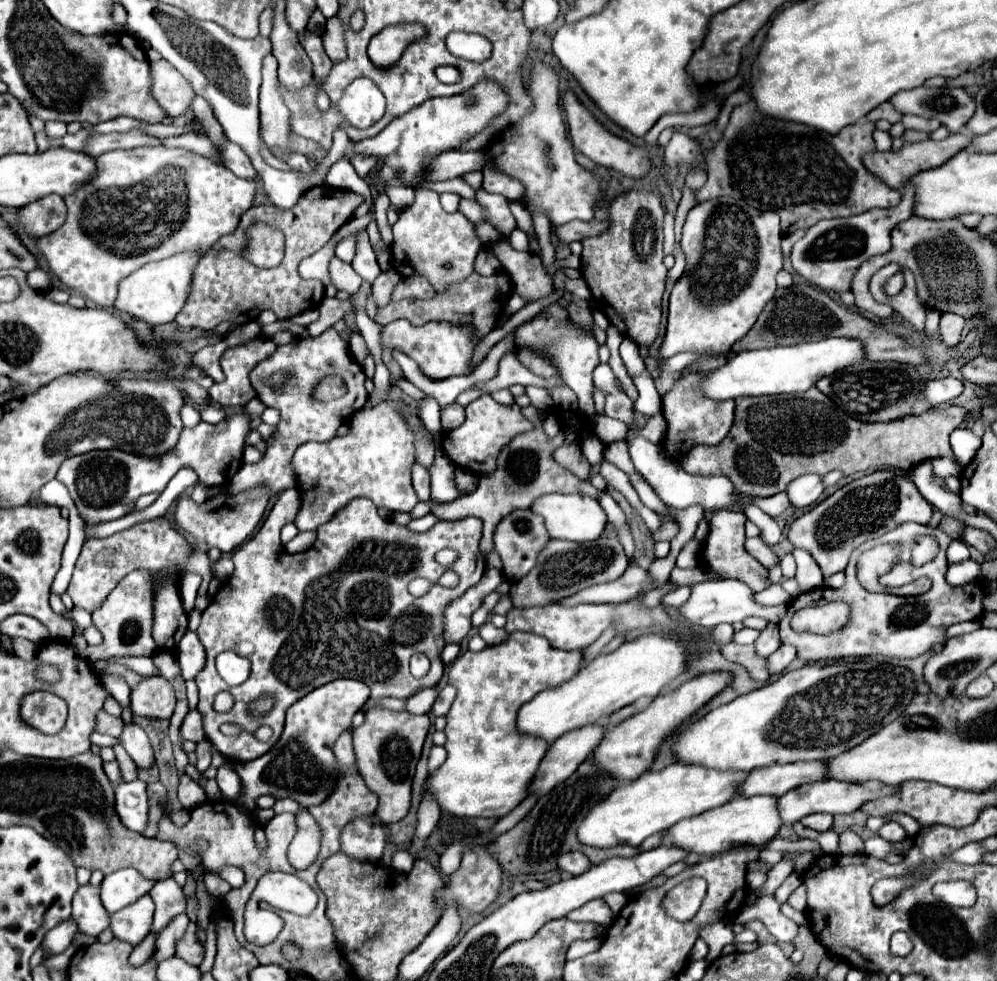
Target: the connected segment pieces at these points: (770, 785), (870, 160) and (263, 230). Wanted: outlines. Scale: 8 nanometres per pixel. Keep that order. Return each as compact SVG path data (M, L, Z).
M796 761L788 765L770 765L754 769L744 781L740 797L754 795L784 795L798 785L822 781L828 771L828 761Z
M960 133L956 135L948 135L944 141L920 141L920 143L912 143L912 145L904 145L900 151L888 151L888 153L868 153L864 157L864 165L868 167L868 171L872 171L874 175L878 175L880 179L884 179L890 187L894 189L902 189L910 177L914 177L916 173L922 173L922 171L928 171L928 169L934 169L934 167L940 167L944 165L948 159L952 159L956 153L960 153L962 149L970 147L972 139L970 137L964 137Z
M252 225L248 229L248 261L258 267L276 267L284 257L284 237L268 225Z

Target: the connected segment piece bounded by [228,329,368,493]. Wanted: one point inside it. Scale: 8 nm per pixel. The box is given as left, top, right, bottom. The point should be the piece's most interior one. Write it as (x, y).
(302, 418)

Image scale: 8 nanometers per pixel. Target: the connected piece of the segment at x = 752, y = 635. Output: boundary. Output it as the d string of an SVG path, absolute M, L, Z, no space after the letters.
M742 629L740 633L734 635L734 643L738 643L738 645L750 645L750 643L754 643L758 639L758 635L760 633L756 629Z

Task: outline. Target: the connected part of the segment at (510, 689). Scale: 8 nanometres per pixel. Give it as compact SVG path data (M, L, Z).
M510 633L506 641L498 645L488 645L478 653L464 651L448 667L448 683L456 687L458 695L446 715L446 751L448 759L444 765L426 779L424 793L436 795L440 809L456 817L504 817L516 809L528 795L528 787L538 771L540 761L548 751L548 741L520 733L516 729L518 709L534 699L544 689L554 689L564 681L570 681L584 667L582 651L562 651L548 643L548 639L534 633Z

